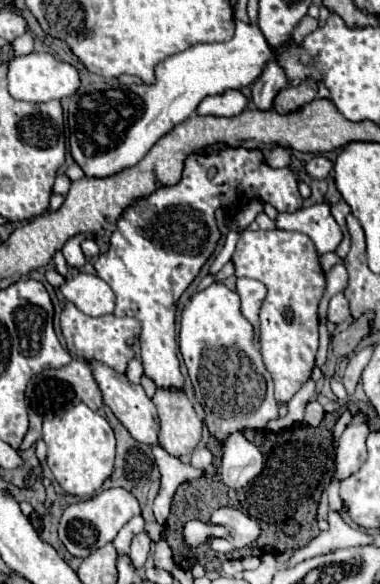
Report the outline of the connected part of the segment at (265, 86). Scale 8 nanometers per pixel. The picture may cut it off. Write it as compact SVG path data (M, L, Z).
M269 63L263 75L253 83L253 103L261 111L273 109L275 95L287 87L287 77L277 63Z

